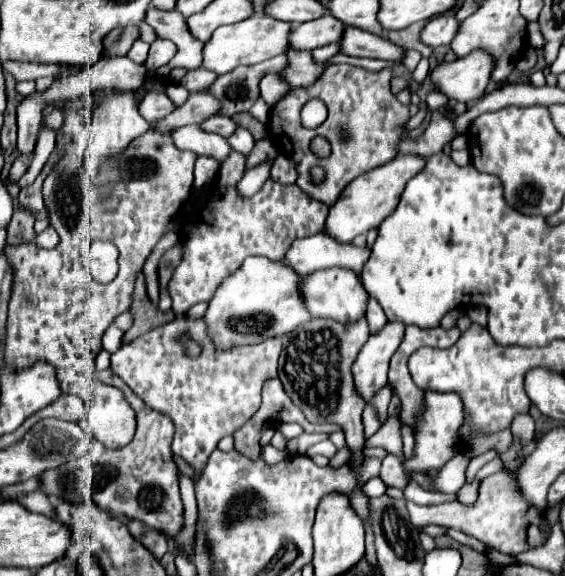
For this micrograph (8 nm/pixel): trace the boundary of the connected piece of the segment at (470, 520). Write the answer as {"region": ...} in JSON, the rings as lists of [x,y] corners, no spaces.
{"region":[[[497,472],[493,476],[487,476],[479,486],[479,496],[475,504],[461,504],[459,500],[453,500],[453,502],[443,502],[439,506],[417,506],[413,502],[407,502],[407,508],[415,528],[427,524],[457,528],[465,534],[479,538],[483,544],[489,544],[503,554],[519,554],[523,550],[537,548],[541,546],[543,540],[543,534],[539,532],[545,528],[545,518],[537,518],[537,510],[533,508],[533,504],[521,500],[515,480],[507,472]]]}

